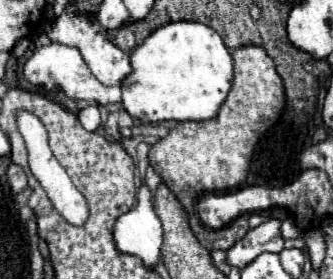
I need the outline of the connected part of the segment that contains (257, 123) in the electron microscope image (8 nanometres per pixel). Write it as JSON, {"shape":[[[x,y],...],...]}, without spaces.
{"shape":[[[247,45],[233,51],[235,61],[235,81],[221,113],[209,121],[187,121],[177,123],[175,129],[167,133],[159,143],[155,143],[149,151],[149,163],[163,177],[163,183],[175,193],[179,203],[189,215],[191,229],[199,243],[205,249],[223,249],[239,241],[249,227],[227,225],[223,229],[213,229],[211,233],[201,225],[195,215],[195,203],[205,191],[227,191],[241,185],[249,173],[249,161],[257,147],[257,141],[263,133],[267,133],[273,123],[277,123],[279,115],[285,107],[285,91],[283,83],[279,83],[279,73],[275,71],[273,59],[265,53],[263,47]]]}

